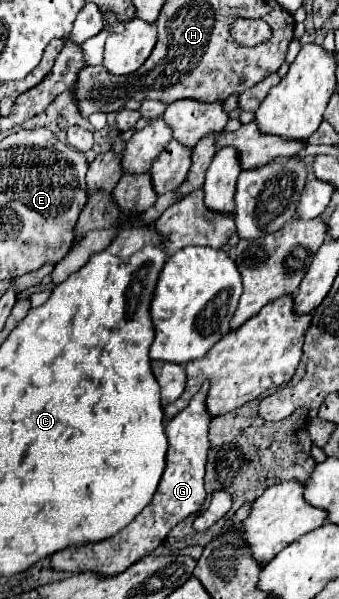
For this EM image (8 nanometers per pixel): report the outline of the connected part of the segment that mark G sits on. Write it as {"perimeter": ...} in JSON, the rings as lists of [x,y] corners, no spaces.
{"perimeter":[[[204,383],[204,387],[190,399],[188,407],[184,411],[180,411],[174,419],[168,421],[166,425],[166,437],[168,437],[168,455],[166,455],[166,469],[164,475],[160,479],[158,491],[154,493],[154,499],[150,501],[150,505],[136,515],[136,519],[124,527],[118,535],[114,535],[108,541],[96,543],[96,545],[86,545],[86,547],[78,547],[78,549],[66,549],[60,553],[52,555],[50,567],[56,571],[90,571],[90,573],[98,573],[102,577],[112,577],[118,575],[122,571],[126,571],[130,565],[134,565],[138,559],[150,555],[164,539],[166,535],[172,531],[172,527],[176,527],[182,519],[186,519],[188,515],[196,515],[204,501],[206,501],[206,491],[204,491],[204,465],[206,465],[206,455],[210,449],[208,443],[208,423],[210,423],[210,415],[206,411],[206,391],[208,391],[208,383]]]}

